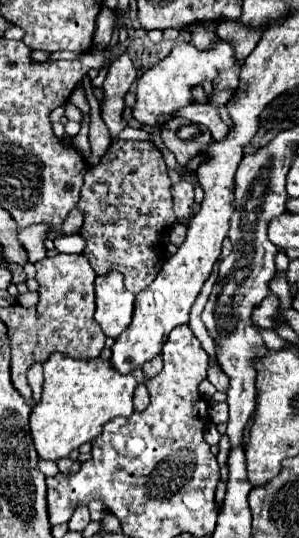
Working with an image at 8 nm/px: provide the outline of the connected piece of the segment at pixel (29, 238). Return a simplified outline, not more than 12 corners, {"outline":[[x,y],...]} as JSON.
{"outline":[[33,224],[19,230],[29,262],[45,258],[45,238],[51,226]]}

